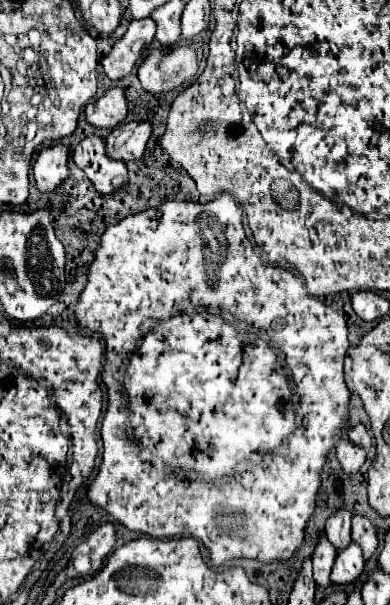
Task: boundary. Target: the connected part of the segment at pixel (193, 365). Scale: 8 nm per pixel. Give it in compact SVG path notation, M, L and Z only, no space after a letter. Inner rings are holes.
M224 193L224 195L220 195L218 199L214 199L214 201L210 201L210 203L204 203L204 205L202 205L202 203L192 203L192 201L166 201L166 203L162 203L160 207L146 209L146 211L136 213L136 215L128 215L126 219L118 221L116 225L108 227L108 229L104 231L104 235L102 235L100 249L96 251L96 259L94 259L94 263L90 265L88 283L86 283L86 287L84 287L84 291L82 291L82 297L80 297L80 301L78 301L76 309L74 309L74 315L76 315L76 319L80 321L80 325L88 327L90 331L98 331L98 333L102 333L104 339L106 339L106 361L104 361L104 373L102 373L102 377L104 377L104 383L106 383L108 389L110 389L110 405L108 405L108 411L106 411L104 421L102 421L102 429L100 429L100 437L102 437L102 441L104 441L102 465L100 465L100 471L98 471L96 479L88 485L88 497L90 497L90 501L92 501L94 505L106 509L116 521L120 521L124 527L128 527L128 529L132 529L132 531L142 531L142 533L148 533L150 537L156 537L156 539L164 539L164 537L182 537L182 535L186 535L186 537L194 537L194 539L198 539L198 541L202 541L202 543L208 547L214 565L224 565L224 563L228 563L228 561L232 561L232 559L244 559L244 557L246 557L246 559L256 559L256 561L262 561L262 563L288 561L288 559L294 555L294 551L302 545L302 541L304 541L306 521L308 521L310 515L314 513L314 507L316 507L316 493L318 493L318 487L320 487L320 469L322 469L324 463L326 463L326 453L328 453L328 449L332 449L332 447L338 443L338 439L346 437L346 431L348 431L348 427L350 427L350 421L348 421L348 397L350 397L350 391L348 391L348 387L346 387L346 383L344 383L344 373L342 373L342 365L344 365L344 357L346 357L346 349L348 349L348 329L346 329L346 319L344 319L344 315L338 313L338 311L334 311L334 309L330 309L330 307L326 307L326 305L320 303L318 299L314 299L314 297L306 291L306 285L300 281L300 277L296 277L292 271L286 271L286 269L282 269L282 267L274 267L274 265L262 263L262 259L254 253L252 243L246 239L246 233L244 233L244 227L242 227L242 209L240 209L240 205L234 201L234 197L232 197L230 193ZM126 273L142 273L142 287L128 287L128 303L126 303ZM156 321L164 321L164 323L160 323L158 329L150 329ZM198 321L212 321L212 329L208 329L208 325L206 325L206 339L210 337L210 339L212 339L210 343L214 343L214 337L216 337L218 347L198 347L198 345L200 345L200 343L198 343ZM270 343L278 349L278 353L284 355L284 365L286 365L290 377L294 379L294 383L292 383L292 379L282 371L280 361L278 361L278 355L276 355L274 347L270 347ZM128 361L130 361L130 365L128 365L128 371L126 371L126 381L122 381L122 373L120 373L120 369L122 369L124 363L128 363ZM292 387L294 387L294 397L296 397L296 417L298 417L298 423L300 423L300 427L302 427L302 437L288 437L290 433L294 433L294 431L298 429L296 419L294 419L294 407L290 407L292 403L286 403L286 401L292 397ZM134 439L138 441L140 449L148 449L148 451L152 453L154 461L164 461L164 463L168 463L170 467L190 469L190 471L196 471L196 473L190 473L190 471L174 471L174 469L164 469L164 467L154 467L154 463L146 463L146 461L142 461L140 455L138 455L140 451L138 451L138 445L134 443ZM198 473L206 473L206 475L212 477L212 479L220 479L222 475L226 475L226 477L222 477L220 481L212 481L212 479L208 479L206 475L198 475Z

